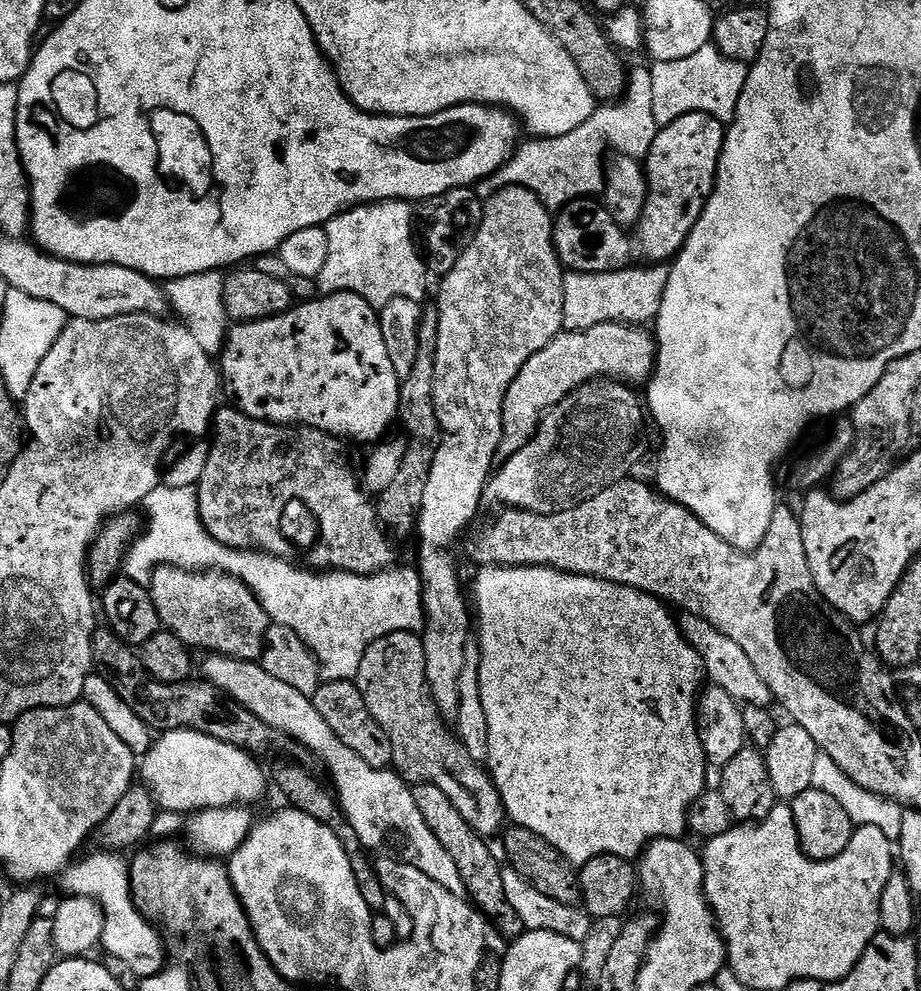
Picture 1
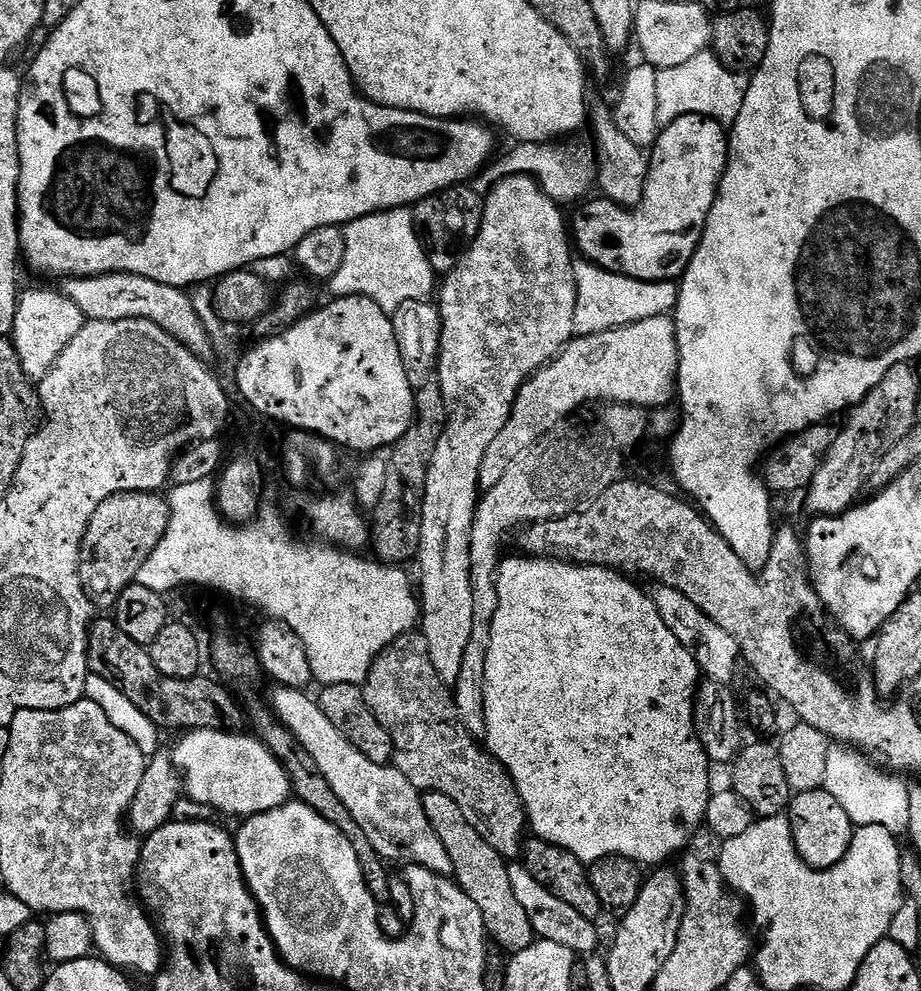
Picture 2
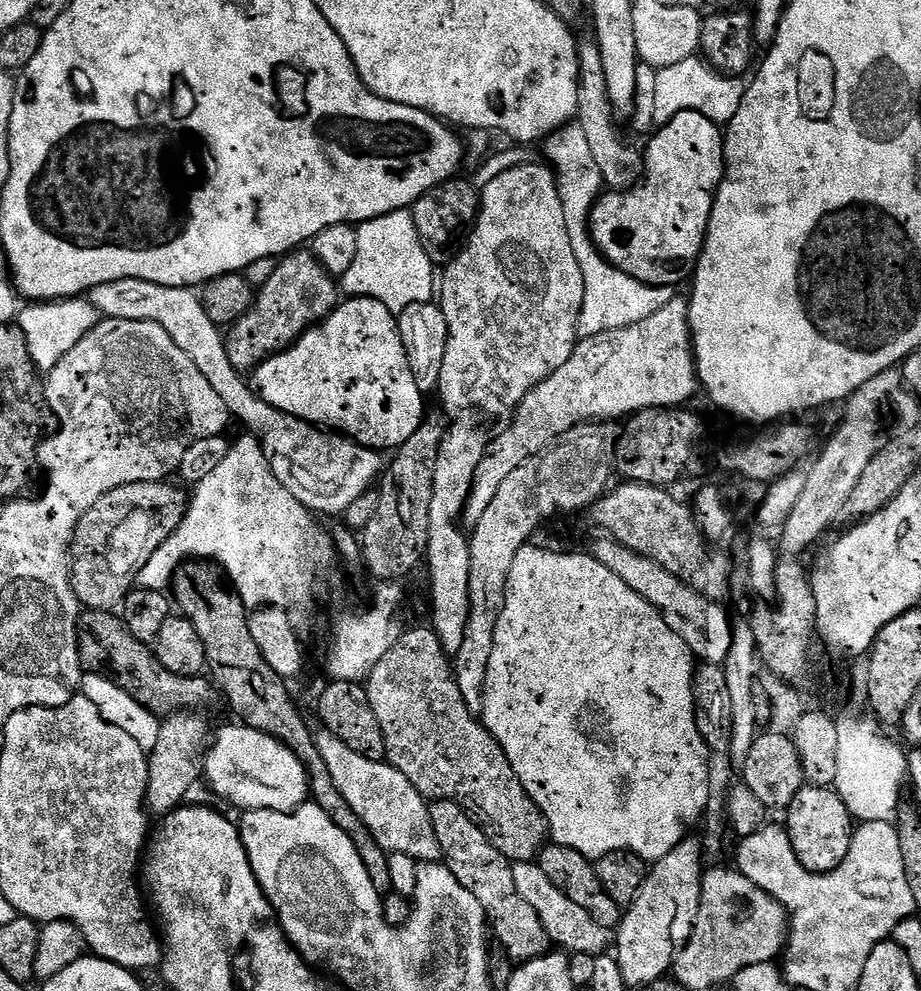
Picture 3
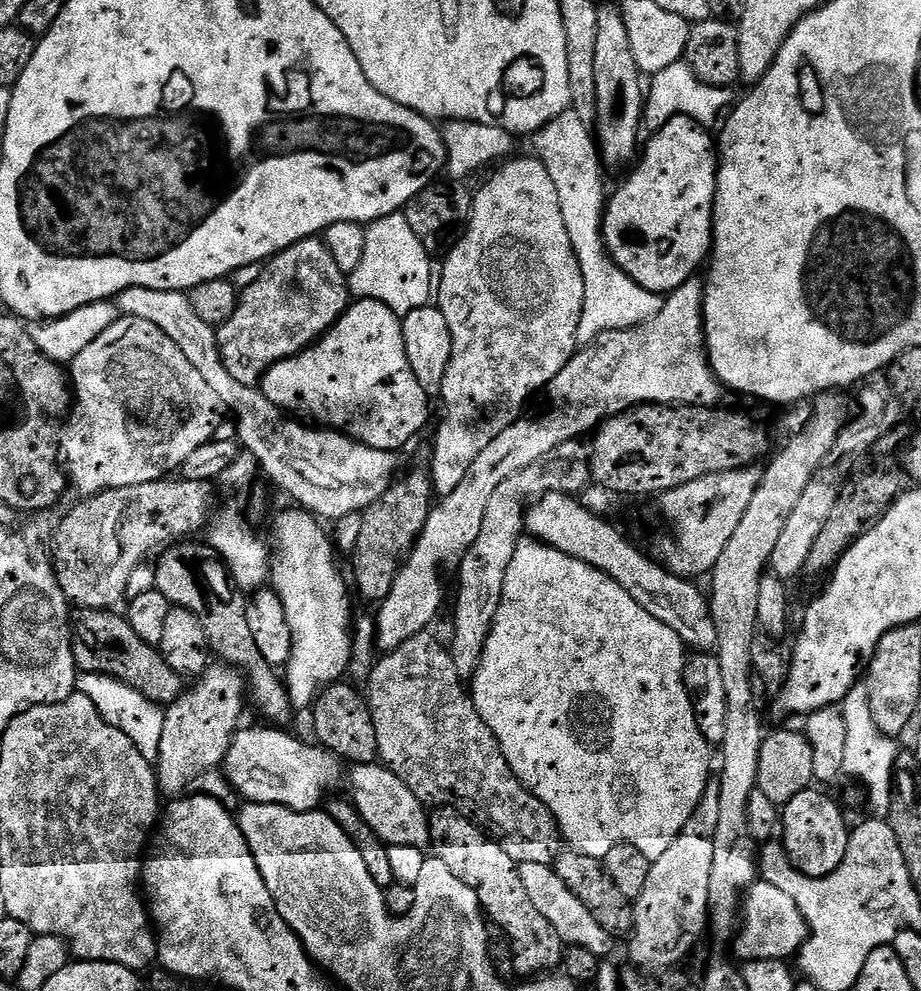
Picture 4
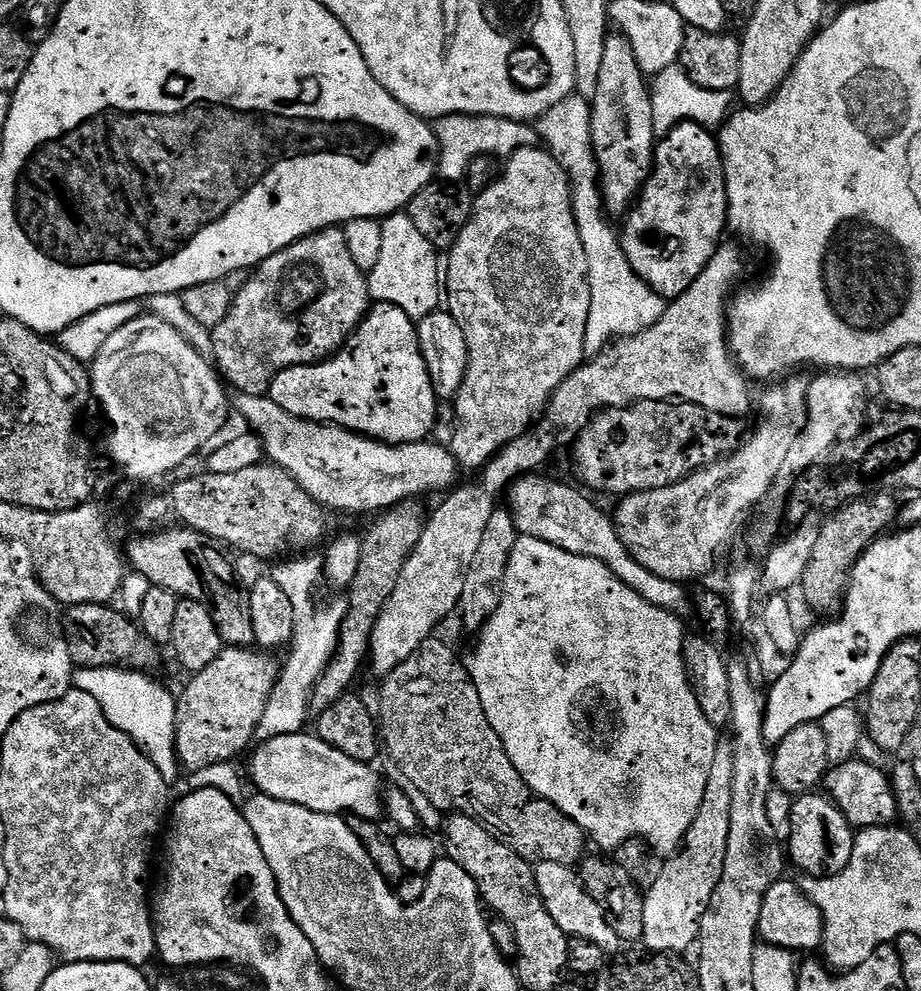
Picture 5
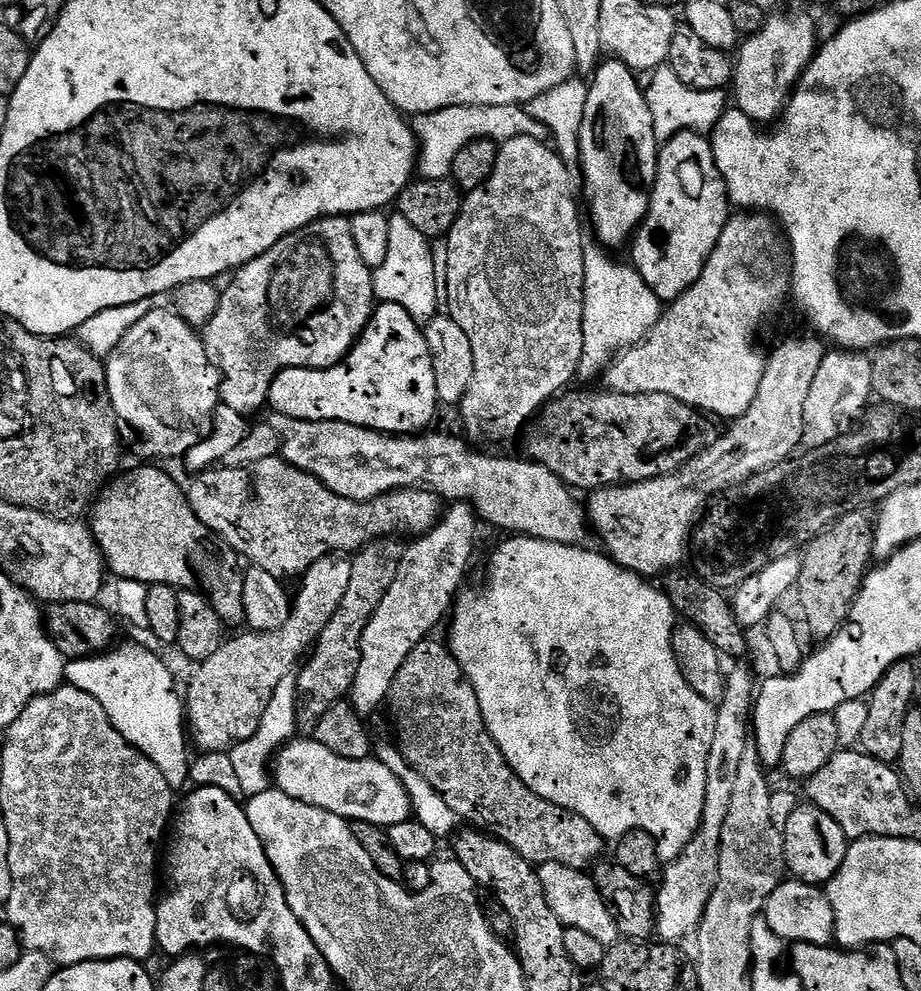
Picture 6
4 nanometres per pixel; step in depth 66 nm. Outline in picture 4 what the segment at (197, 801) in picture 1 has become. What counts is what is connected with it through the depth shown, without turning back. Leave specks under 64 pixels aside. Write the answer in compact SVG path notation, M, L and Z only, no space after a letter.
M276 726L263 727L245 727L237 731L224 759L222 772L228 775L229 782L245 796L245 801L280 804L295 812L317 811L325 803L329 795L327 792L340 784L341 761L315 743L303 744L298 737L291 736L288 730Z

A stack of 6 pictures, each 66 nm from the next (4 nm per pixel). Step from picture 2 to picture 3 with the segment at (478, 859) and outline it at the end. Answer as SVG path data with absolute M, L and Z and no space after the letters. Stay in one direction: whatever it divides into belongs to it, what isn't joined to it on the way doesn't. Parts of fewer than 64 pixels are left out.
M434 800L429 803L430 822L434 822L434 834L438 834L438 846L449 870L462 882L484 911L484 919L491 935L502 946L506 946L506 954L517 965L539 956L548 955L553 947L552 939L546 934L546 926L542 926L542 918L534 914L534 906L518 894L518 886L514 886L512 873L513 861L508 860L482 834L482 830L468 813L463 812L457 804L449 800Z

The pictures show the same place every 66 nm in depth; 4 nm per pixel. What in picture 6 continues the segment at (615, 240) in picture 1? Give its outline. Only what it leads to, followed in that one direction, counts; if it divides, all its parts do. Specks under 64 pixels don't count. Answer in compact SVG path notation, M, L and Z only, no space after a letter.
M680 132L663 141L650 210L630 241L630 249L632 248L630 263L646 282L646 286L654 290L660 301L674 301L698 282L714 246L718 246L718 238L722 238L722 230L729 215L730 201L726 182L718 170L718 162L714 162L711 139L699 132Z

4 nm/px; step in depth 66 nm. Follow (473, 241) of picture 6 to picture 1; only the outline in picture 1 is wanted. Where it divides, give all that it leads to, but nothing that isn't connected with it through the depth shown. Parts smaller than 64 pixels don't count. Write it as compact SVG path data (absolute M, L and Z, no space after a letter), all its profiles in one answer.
M518 185L499 190L484 205L482 226L474 242L462 254L462 258L458 258L458 266L454 266L454 270L439 281L436 409L440 412L442 435L436 446L430 478L426 482L426 494L422 494L418 571L424 590L422 639L426 654L426 678L441 716L449 722L455 722L458 718L458 682L462 682L462 670L470 655L468 639L474 636L474 616L470 611L469 597L467 600L460 589L460 568L456 565L452 547L459 542L464 531L467 533L473 527L472 519L480 512L484 487L497 463L496 451L504 425L504 403L514 378L518 378L518 370L522 370L522 366L526 366L534 354L565 331L566 269L552 241L553 223L553 213L530 190Z

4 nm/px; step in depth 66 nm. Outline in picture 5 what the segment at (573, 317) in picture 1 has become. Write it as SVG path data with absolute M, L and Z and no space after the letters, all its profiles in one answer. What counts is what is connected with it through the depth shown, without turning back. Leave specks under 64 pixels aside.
M575 94L563 99L539 117L534 124L541 143L568 178L572 192L572 209L586 255L590 282L590 318L586 318L584 355L597 356L613 340L633 336L662 318L666 301L657 294L630 266L616 230L608 224L604 211L603 192L600 191L599 168L593 154L591 138L591 105L583 96Z

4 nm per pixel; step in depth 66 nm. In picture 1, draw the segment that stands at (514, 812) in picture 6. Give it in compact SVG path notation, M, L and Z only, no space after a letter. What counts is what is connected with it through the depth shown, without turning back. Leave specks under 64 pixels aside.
M395 632L375 640L368 647L354 682L362 690L370 714L378 718L378 726L390 737L390 746L394 746L392 762L399 776L412 786L438 786L478 835L499 837L506 828L504 802L489 769L466 754L466 746L462 746L434 702L426 678L423 639L414 632Z

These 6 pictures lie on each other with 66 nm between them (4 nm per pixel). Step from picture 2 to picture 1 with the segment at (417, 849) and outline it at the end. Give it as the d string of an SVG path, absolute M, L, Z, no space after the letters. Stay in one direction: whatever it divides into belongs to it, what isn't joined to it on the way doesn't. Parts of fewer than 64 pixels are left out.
M208 654L203 657L203 679L213 684L225 696L234 698L254 714L254 718L262 718L273 733L289 736L297 740L304 748L309 748L322 763L328 767L332 775L330 779L334 795L340 802L340 809L346 814L350 826L354 826L362 846L369 850L384 850L389 844L391 851L398 854L404 863L422 870L426 878L434 878L442 890L450 890L455 896L468 896L466 882L462 882L462 874L458 874L458 865L450 858L450 850L442 847L442 842L434 838L434 830L426 826L422 813L418 811L418 802L414 802L414 794L408 781L403 780L395 771L386 768L375 768L362 762L350 746L345 746L342 738L330 730L326 718L318 714L312 704L312 698L294 690L294 686L286 686L286 682L278 682L274 674L266 674L263 663L251 660L235 660L232 656Z

